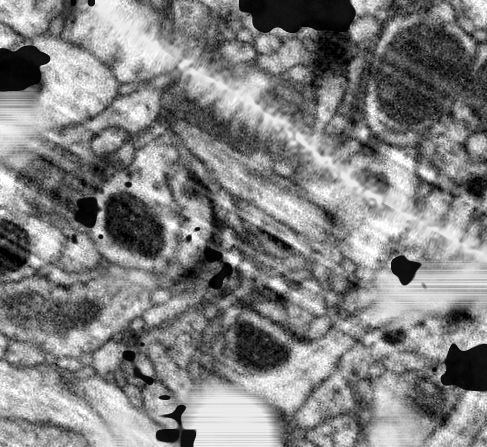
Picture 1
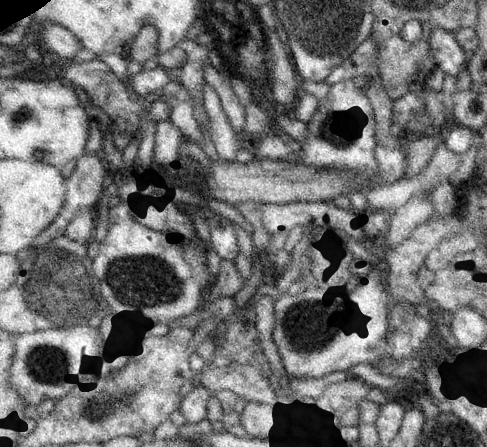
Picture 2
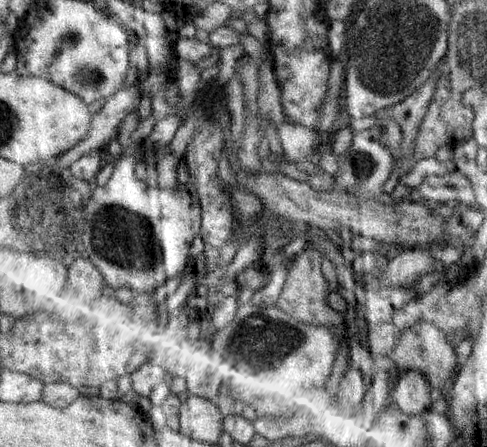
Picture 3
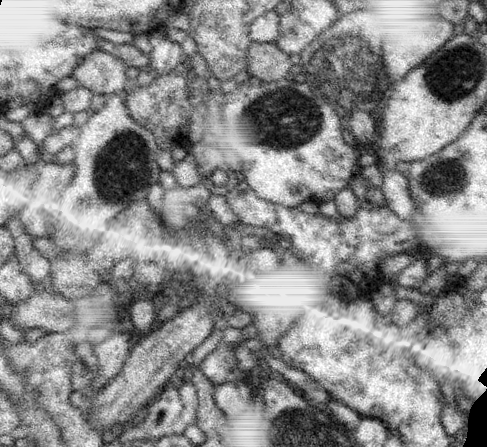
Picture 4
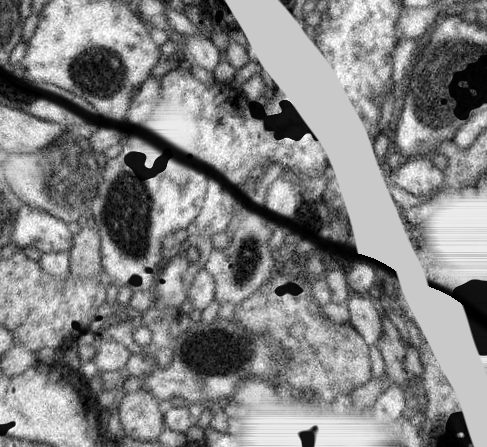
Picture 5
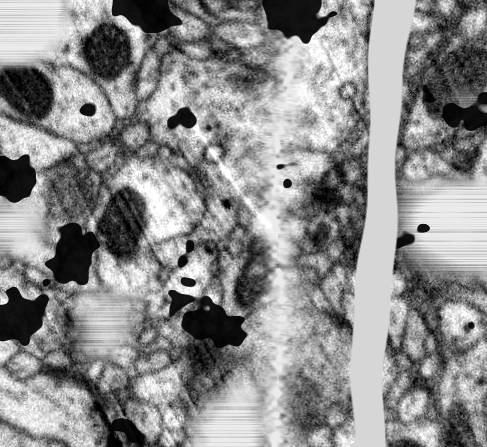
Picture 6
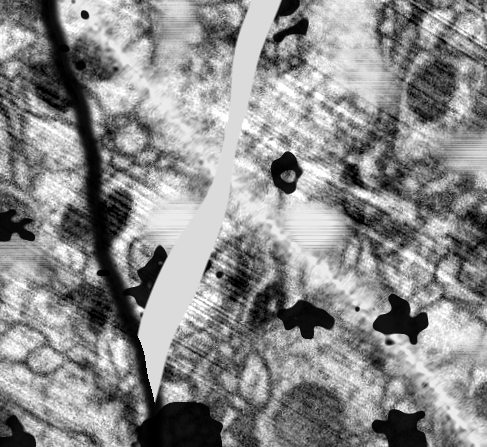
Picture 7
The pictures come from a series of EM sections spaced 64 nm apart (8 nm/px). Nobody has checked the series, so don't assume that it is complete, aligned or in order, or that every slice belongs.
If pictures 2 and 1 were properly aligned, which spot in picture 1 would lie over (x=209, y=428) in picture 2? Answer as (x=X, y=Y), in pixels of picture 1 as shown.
(x=114, y=385)

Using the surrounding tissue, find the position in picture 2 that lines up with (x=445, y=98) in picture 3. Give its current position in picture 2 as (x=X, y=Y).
(x=394, y=35)

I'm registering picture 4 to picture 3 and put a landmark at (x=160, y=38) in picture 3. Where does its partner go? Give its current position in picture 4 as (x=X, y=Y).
(x=430, y=257)

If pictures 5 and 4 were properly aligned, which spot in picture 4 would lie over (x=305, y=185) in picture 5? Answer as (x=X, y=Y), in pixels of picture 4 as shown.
(x=271, y=326)

